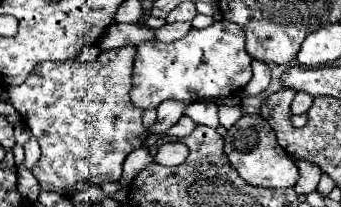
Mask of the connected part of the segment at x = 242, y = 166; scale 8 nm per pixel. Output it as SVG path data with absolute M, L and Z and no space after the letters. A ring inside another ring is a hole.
M244 115L226 137L224 153L228 155L234 169L240 173L244 181L256 187L294 187L298 181L298 167L288 157L288 153L278 145L276 135L270 125L266 125L266 119L260 115Z

